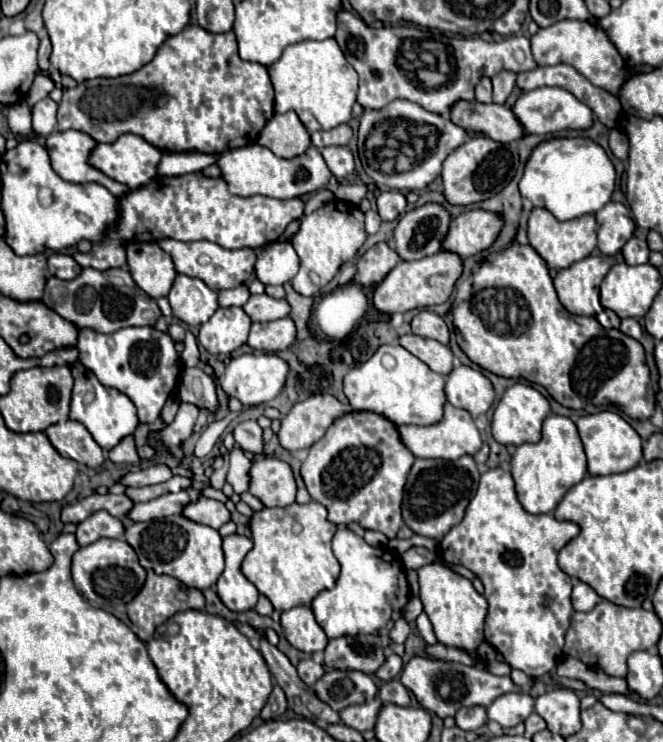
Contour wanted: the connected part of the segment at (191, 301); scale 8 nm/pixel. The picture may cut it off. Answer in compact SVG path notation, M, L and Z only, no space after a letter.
M177 275L167 299L171 303L173 315L191 327L203 325L219 307L217 293L201 279L187 275Z

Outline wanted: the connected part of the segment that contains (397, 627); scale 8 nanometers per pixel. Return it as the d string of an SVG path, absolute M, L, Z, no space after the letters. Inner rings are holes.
M401 617L401 619L395 621L393 629L389 631L389 639L391 639L393 643L405 643L407 635L409 635L409 625L407 625L407 621Z

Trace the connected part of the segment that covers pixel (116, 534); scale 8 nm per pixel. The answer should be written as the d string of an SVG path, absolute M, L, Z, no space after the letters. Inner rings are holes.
M97 511L77 525L75 535L77 535L79 545L91 545L93 541L103 539L103 537L121 539L125 535L125 527L117 517L113 517L105 511Z

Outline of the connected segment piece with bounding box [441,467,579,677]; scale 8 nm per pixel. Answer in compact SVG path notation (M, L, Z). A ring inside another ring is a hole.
M495 467L481 475L479 489L471 499L463 521L455 525L441 541L441 557L449 563L461 563L473 571L485 587L483 595L489 603L489 613L485 619L485 641L493 645L513 669L521 669L529 677L547 675L563 657L565 631L573 613L573 579L559 569L557 553L567 545L567 541L577 537L577 533L579 525L573 521L557 521L553 515L527 513L517 499L511 473Z

